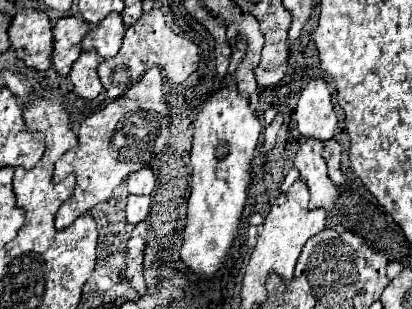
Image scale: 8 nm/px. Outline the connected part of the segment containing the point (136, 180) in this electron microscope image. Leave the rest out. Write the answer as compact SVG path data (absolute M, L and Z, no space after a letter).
M140 168L128 178L128 192L130 194L150 194L154 190L156 178L150 168Z

